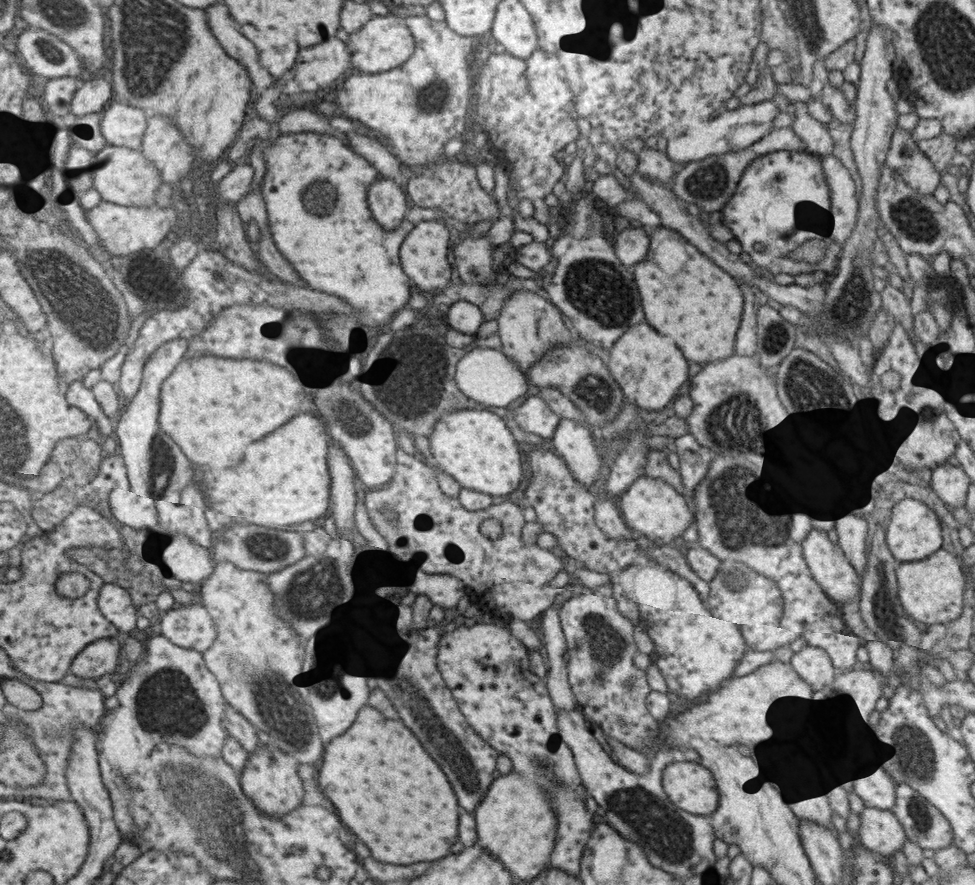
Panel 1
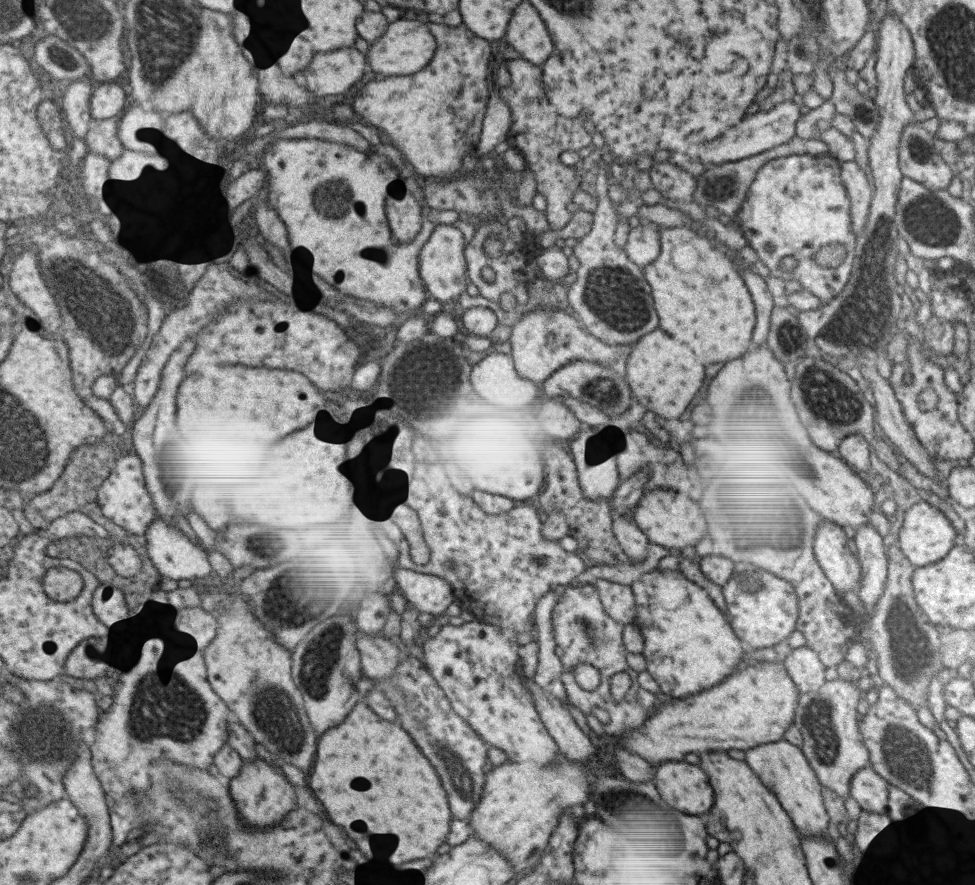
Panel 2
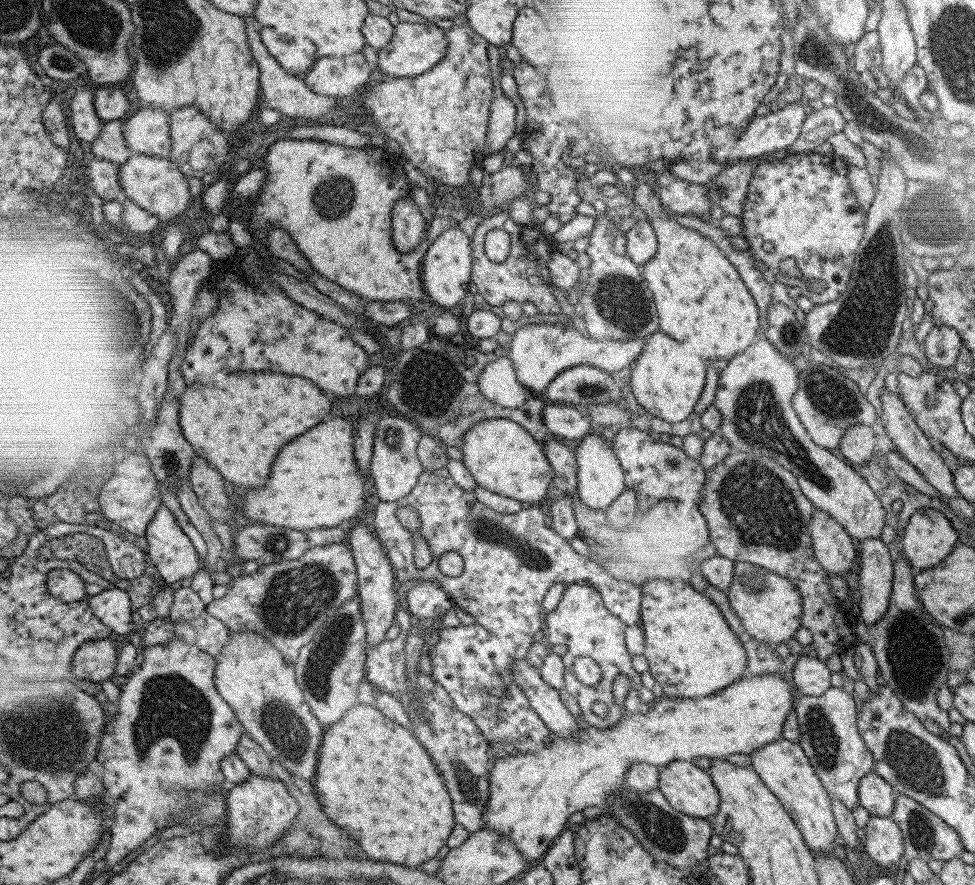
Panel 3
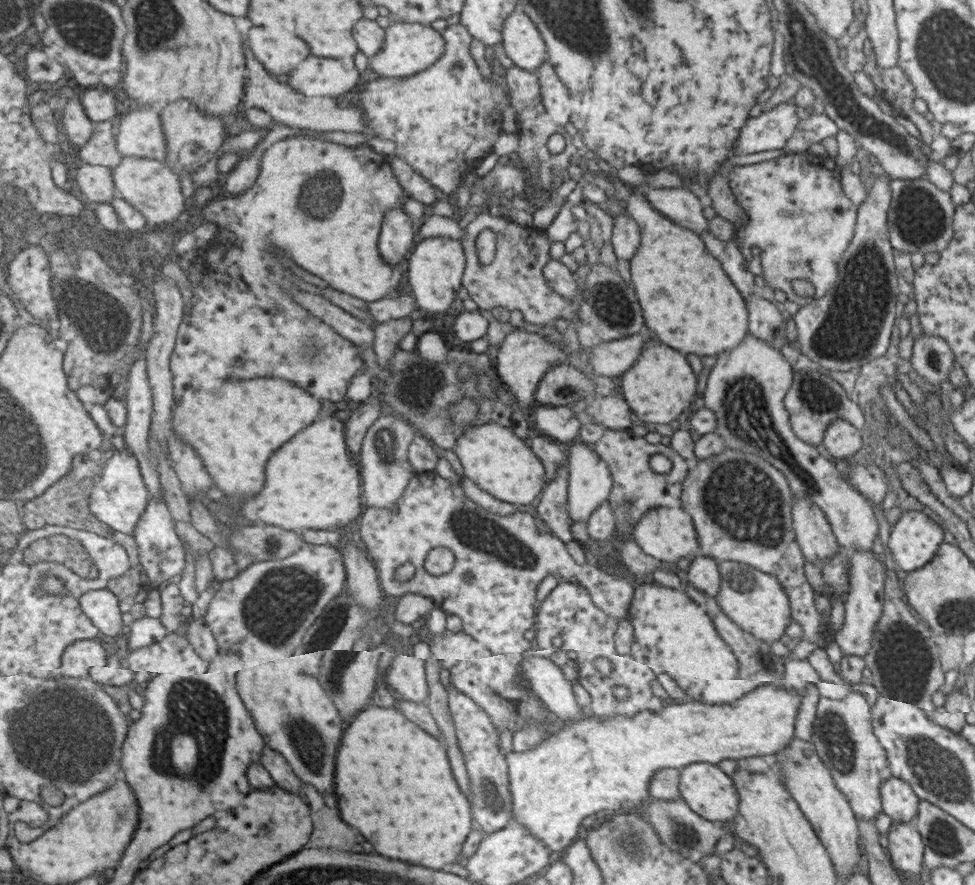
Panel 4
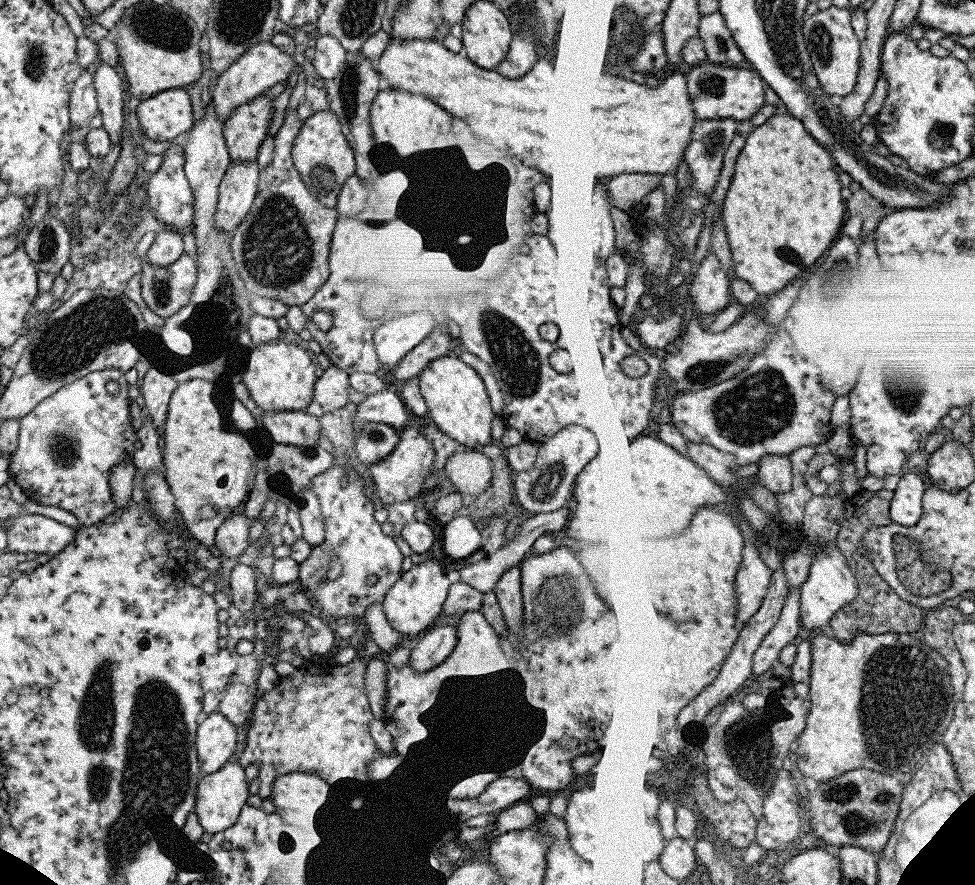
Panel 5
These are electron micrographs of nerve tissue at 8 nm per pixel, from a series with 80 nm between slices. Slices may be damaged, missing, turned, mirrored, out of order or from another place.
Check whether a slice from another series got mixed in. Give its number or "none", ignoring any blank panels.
none

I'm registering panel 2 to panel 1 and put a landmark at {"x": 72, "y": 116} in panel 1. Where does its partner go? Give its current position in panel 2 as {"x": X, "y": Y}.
{"x": 84, "y": 118}

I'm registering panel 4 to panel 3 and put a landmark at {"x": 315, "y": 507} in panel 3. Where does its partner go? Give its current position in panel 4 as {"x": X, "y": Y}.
{"x": 300, "y": 506}

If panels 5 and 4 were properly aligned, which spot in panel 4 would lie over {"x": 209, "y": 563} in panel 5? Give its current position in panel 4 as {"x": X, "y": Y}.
{"x": 628, "y": 195}

